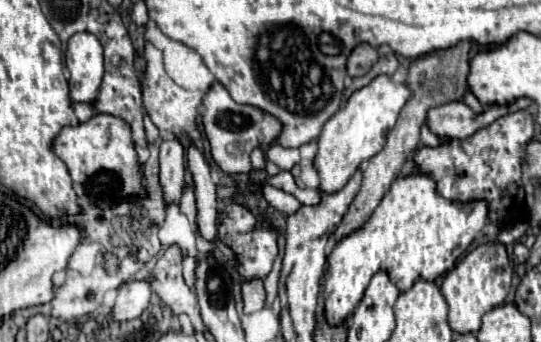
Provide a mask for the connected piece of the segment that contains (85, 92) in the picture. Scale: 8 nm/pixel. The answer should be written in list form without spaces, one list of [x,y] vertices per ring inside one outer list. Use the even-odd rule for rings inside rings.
[[[76,33],[68,41],[66,67],[70,71],[70,99],[74,103],[92,103],[104,75],[102,45],[92,33]]]

